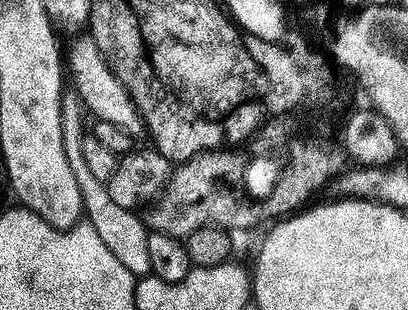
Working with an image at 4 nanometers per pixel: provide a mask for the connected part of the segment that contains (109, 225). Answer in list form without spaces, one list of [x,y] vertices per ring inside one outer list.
[[[72,93],[65,94],[62,100],[62,129],[65,153],[74,177],[83,196],[85,216],[89,226],[96,229],[100,239],[115,254],[116,259],[134,275],[136,279],[147,278],[151,271],[151,257],[148,250],[149,230],[139,214],[117,205],[108,191],[107,184],[100,181],[88,163],[88,153],[84,150],[84,109],[80,99]]]

